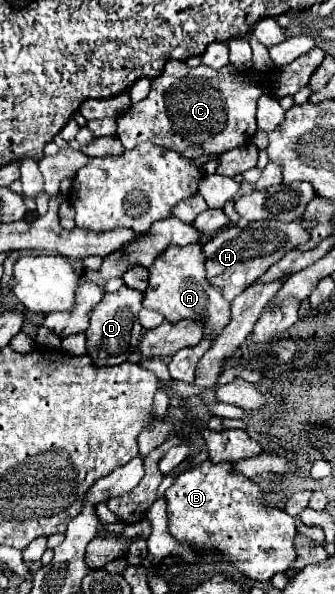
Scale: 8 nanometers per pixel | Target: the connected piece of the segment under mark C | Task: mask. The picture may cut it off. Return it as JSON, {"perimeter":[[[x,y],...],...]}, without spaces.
{"perimeter":[[[169,61],[163,73],[151,81],[149,95],[135,103],[125,115],[117,117],[117,139],[125,149],[151,141],[187,159],[241,147],[257,131],[257,99],[271,91],[271,79],[249,75],[253,75],[253,71],[241,71],[233,65],[213,71],[205,65],[191,69],[185,61]]]}

